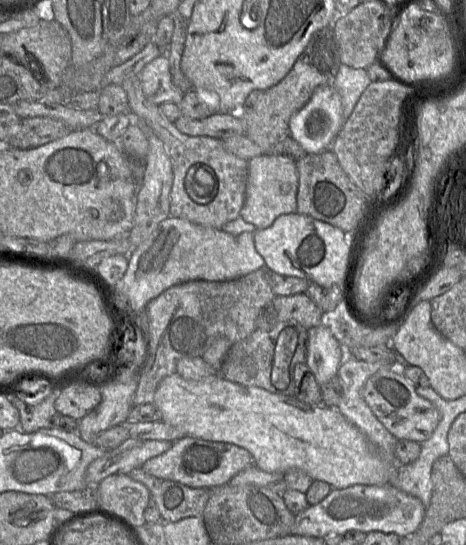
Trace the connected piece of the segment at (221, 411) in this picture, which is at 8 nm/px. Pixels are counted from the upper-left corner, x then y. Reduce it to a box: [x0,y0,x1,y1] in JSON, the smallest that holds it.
[153,372,399,489]

